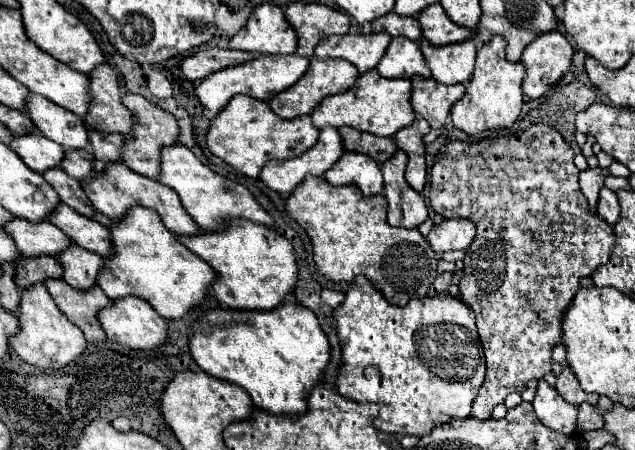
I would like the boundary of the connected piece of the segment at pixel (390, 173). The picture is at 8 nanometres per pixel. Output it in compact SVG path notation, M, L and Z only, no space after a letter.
M401 150L395 152L391 160L381 164L385 178L383 196L389 204L387 222L391 226L417 228L427 220L427 206L423 202L423 196L405 182L405 166L407 154Z

